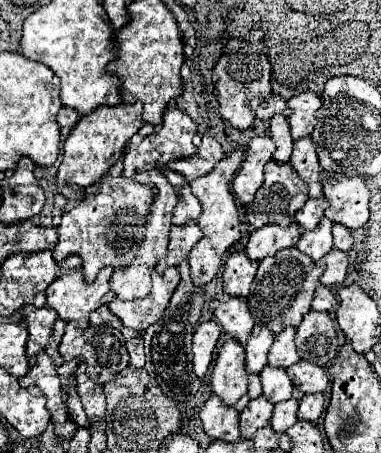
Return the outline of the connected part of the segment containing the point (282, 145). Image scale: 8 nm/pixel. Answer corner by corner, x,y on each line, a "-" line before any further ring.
274,115
270,119
270,137
276,143
276,151
274,151
274,161
284,163
290,159
292,153
292,137
290,137
290,127
284,115

